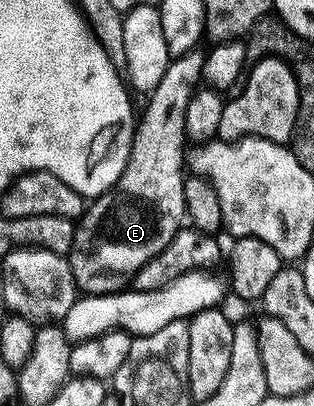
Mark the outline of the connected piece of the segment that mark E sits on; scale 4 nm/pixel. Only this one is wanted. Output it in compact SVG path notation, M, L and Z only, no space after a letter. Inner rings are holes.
M194 50L183 54L182 56L175 56L170 59L167 70L163 74L162 80L159 81L159 86L155 86L153 92L148 93L145 104L145 109L140 109L139 119L136 121L133 130L133 145L131 146L131 154L127 158L127 166L123 170L123 174L119 178L119 182L115 182L115 186L111 190L107 190L102 196L96 197L86 207L85 215L80 220L76 221L73 230L73 245L67 257L73 277L77 283L78 289L82 293L92 294L94 296L105 296L108 292L120 292L126 287L127 281L138 272L141 267L147 262L151 262L151 258L155 258L167 245L175 238L175 234L181 231L183 225L186 223L187 217L185 214L185 199L183 198L183 186L187 179L187 137L185 135L185 115L187 114L187 102L191 102L194 92L197 91L199 85L202 83L201 75L203 74L203 62L205 61L205 52L201 50Z

